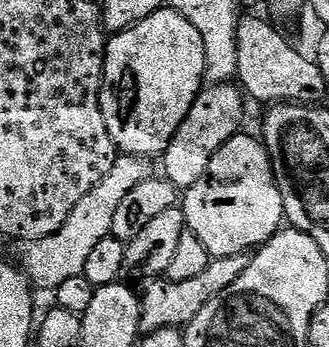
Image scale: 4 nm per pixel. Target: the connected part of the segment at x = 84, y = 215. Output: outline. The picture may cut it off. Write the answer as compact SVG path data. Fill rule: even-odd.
M117 155L110 174L106 174L106 178L102 178L102 182L98 182L98 186L94 186L94 190L90 190L90 194L86 194L86 198L78 202L78 206L74 206L74 214L66 218L66 226L62 226L58 234L50 234L50 238L34 240L23 245L22 268L37 289L56 290L62 286L62 282L84 275L86 261L93 253L94 246L103 239L111 237L114 213L118 210L122 198L126 198L126 194L130 194L130 190L134 190L138 182L150 179L148 164L149 161L143 156Z

